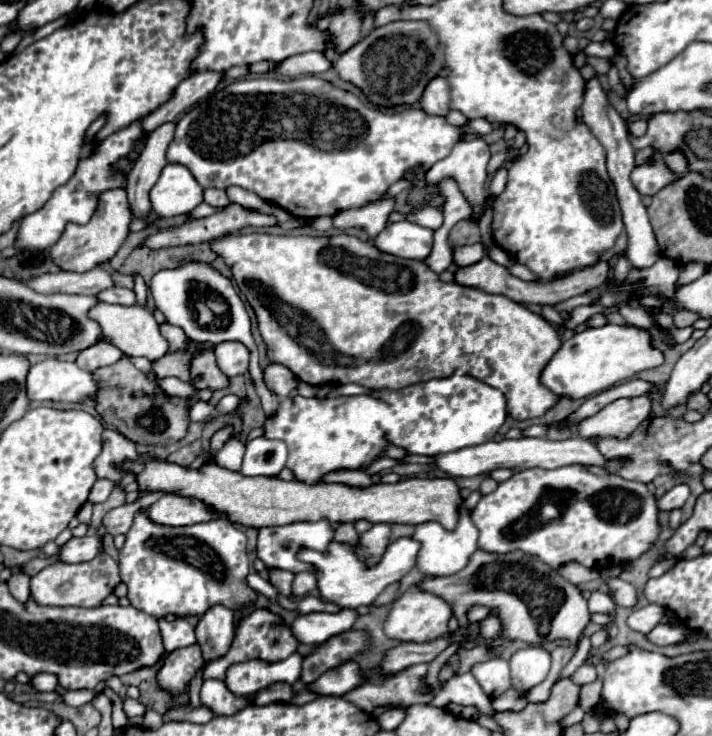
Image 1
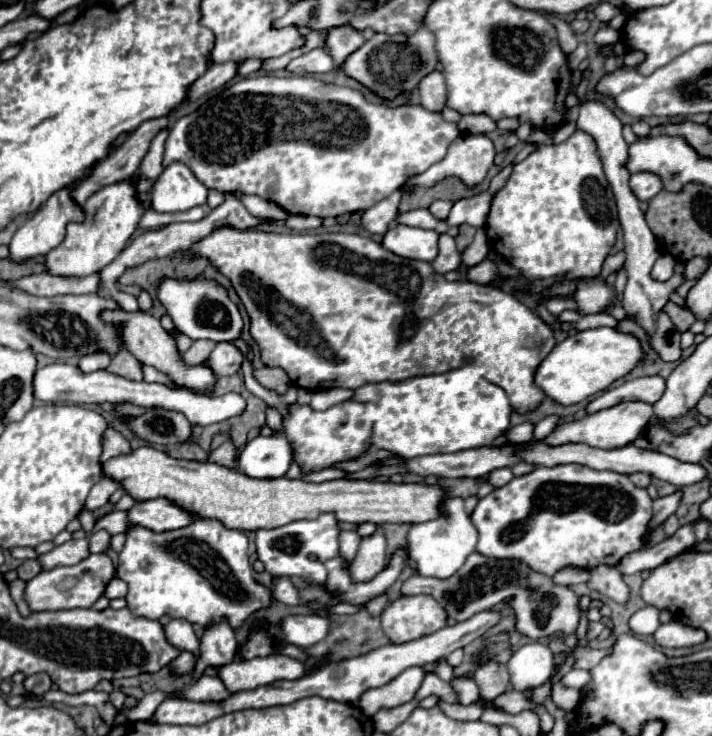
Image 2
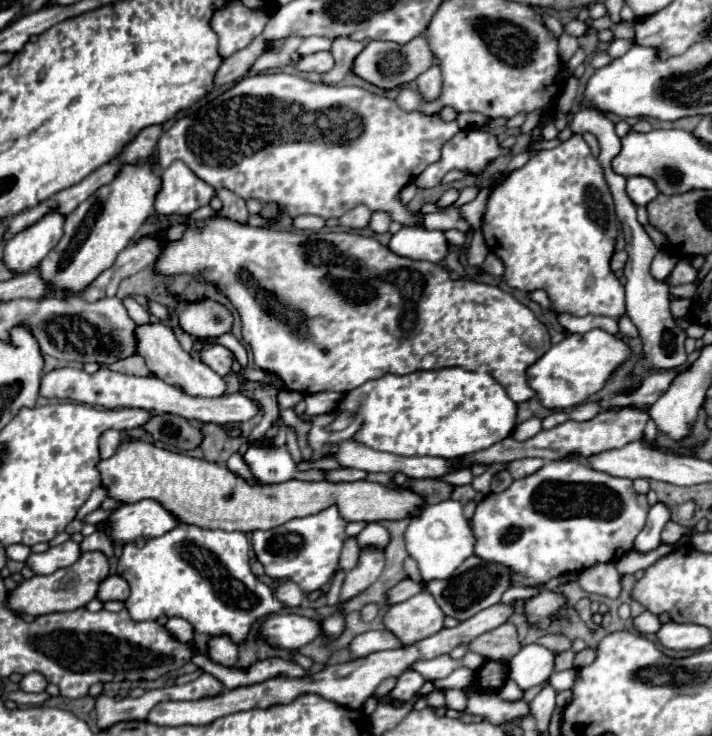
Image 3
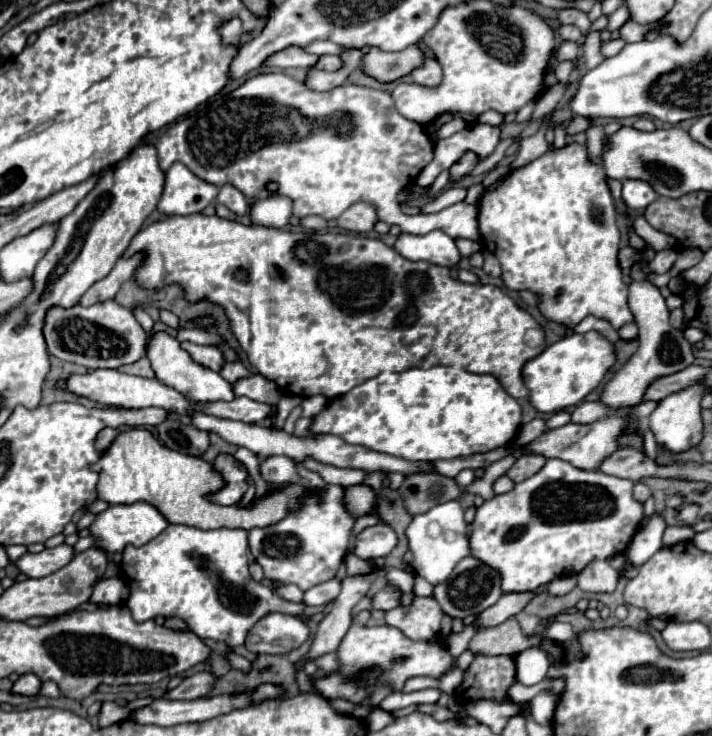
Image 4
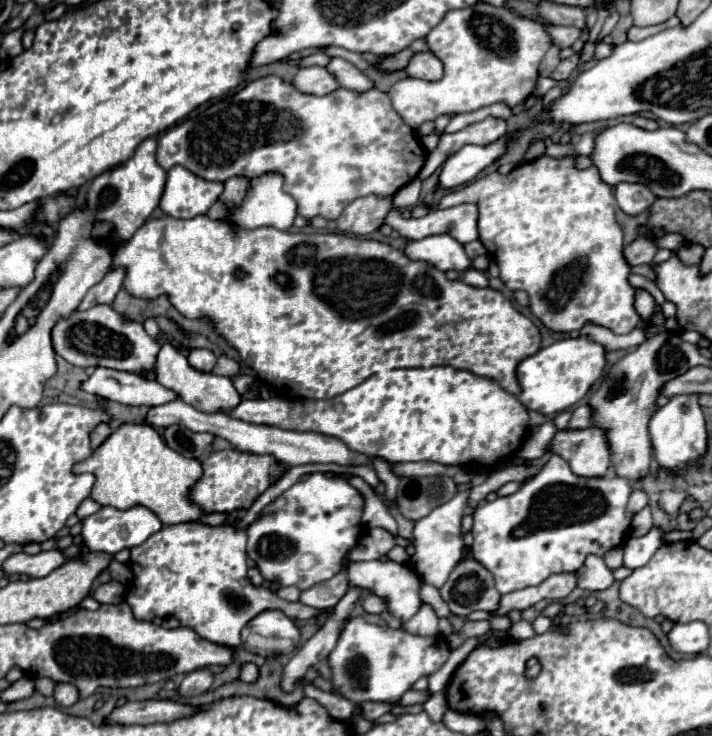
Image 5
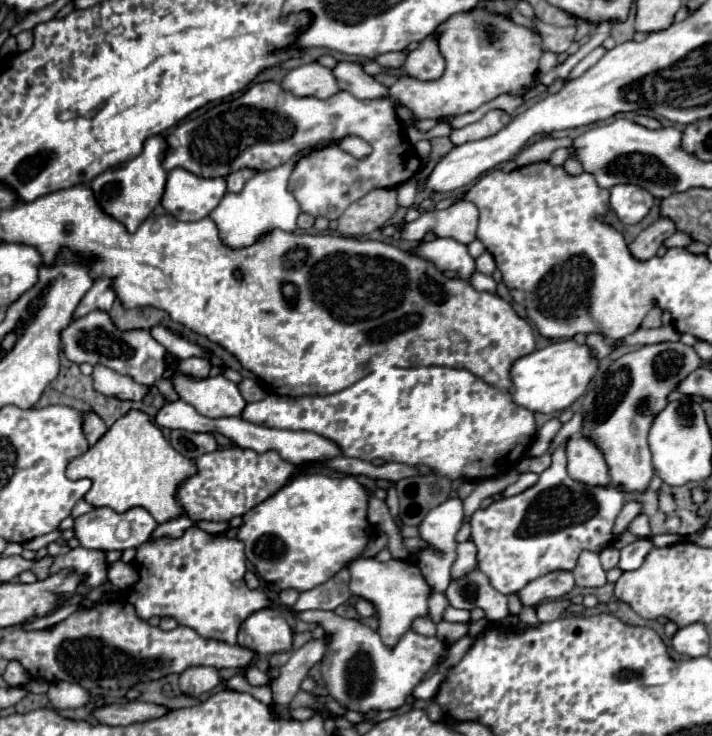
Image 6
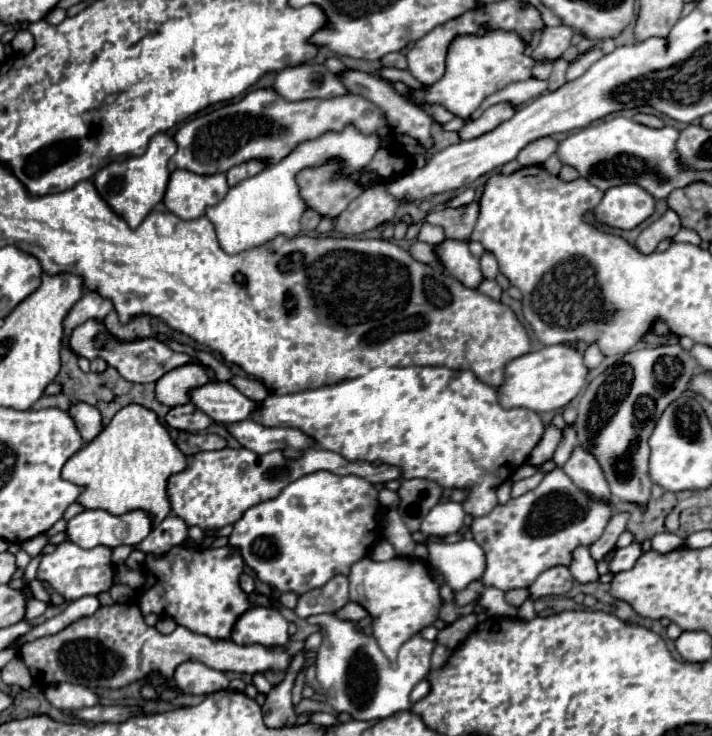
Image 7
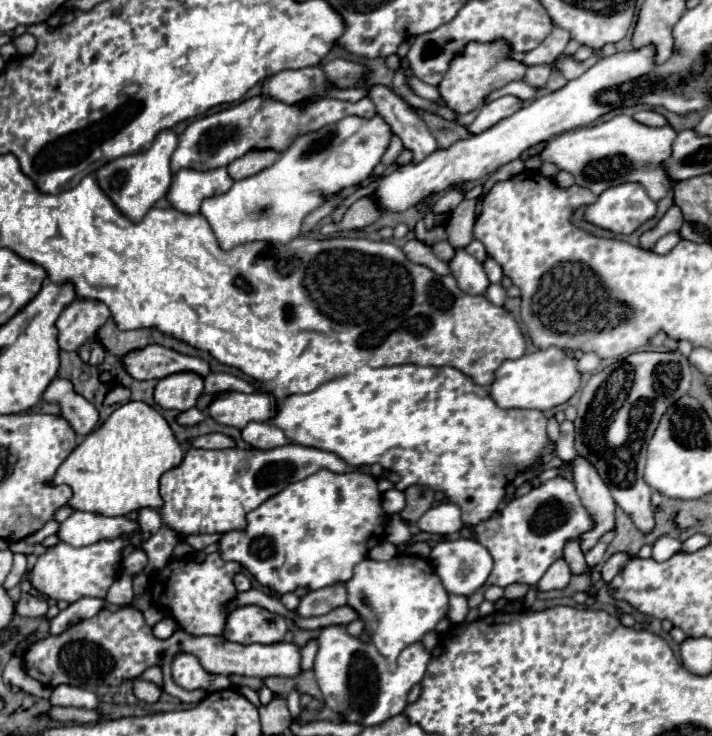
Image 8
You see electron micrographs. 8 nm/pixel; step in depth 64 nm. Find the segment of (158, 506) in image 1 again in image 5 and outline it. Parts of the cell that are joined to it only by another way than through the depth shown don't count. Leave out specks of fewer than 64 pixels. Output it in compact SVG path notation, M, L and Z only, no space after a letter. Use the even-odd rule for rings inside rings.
M104 506L102 510L98 510L96 514L84 518L84 528L82 528L82 538L88 550L94 552L108 552L108 554L116 554L124 548L134 548L140 546L144 540L148 540L148 536L156 534L164 524L160 522L160 518L144 506L132 506L128 510L120 510L120 508L112 508L112 506Z

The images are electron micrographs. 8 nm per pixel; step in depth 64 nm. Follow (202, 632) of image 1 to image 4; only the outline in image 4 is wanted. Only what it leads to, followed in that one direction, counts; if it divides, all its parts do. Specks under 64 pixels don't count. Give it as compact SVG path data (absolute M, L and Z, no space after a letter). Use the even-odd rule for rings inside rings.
M232 650L226 652L226 660L230 662L230 666L234 666L234 668L238 668L238 670L242 670L242 672L248 672L248 670L250 670L250 662L248 662L246 658L238 656L238 654L232 652Z

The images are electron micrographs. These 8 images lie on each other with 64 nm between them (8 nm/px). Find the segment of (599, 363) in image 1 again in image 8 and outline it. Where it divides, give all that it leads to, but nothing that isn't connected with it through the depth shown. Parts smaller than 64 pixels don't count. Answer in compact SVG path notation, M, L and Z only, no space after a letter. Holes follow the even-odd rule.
M552 346L534 354L524 354L518 360L506 360L496 370L496 380L490 386L490 396L500 408L536 408L550 410L568 402L580 388L582 374L576 368L578 360L564 350Z

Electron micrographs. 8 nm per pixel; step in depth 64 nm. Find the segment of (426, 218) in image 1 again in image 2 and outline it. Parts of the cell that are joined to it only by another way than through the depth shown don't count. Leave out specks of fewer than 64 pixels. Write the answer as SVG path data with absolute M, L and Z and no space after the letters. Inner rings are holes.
M420 208L420 210L406 212L406 214L398 214L396 222L408 224L408 226L418 226L418 228L430 228L430 230L436 230L438 234L440 232L448 232L452 236L458 234L458 228L450 228L444 220L436 218L428 208Z

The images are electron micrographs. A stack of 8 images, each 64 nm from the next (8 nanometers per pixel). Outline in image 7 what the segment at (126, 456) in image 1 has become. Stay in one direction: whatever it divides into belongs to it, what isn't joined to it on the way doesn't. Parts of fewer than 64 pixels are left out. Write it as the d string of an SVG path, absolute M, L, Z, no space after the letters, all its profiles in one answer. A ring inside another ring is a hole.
M80 402L80 404L70 408L70 414L76 420L76 426L78 426L78 430L86 442L92 442L104 428L102 420L100 420L100 412L94 406Z

